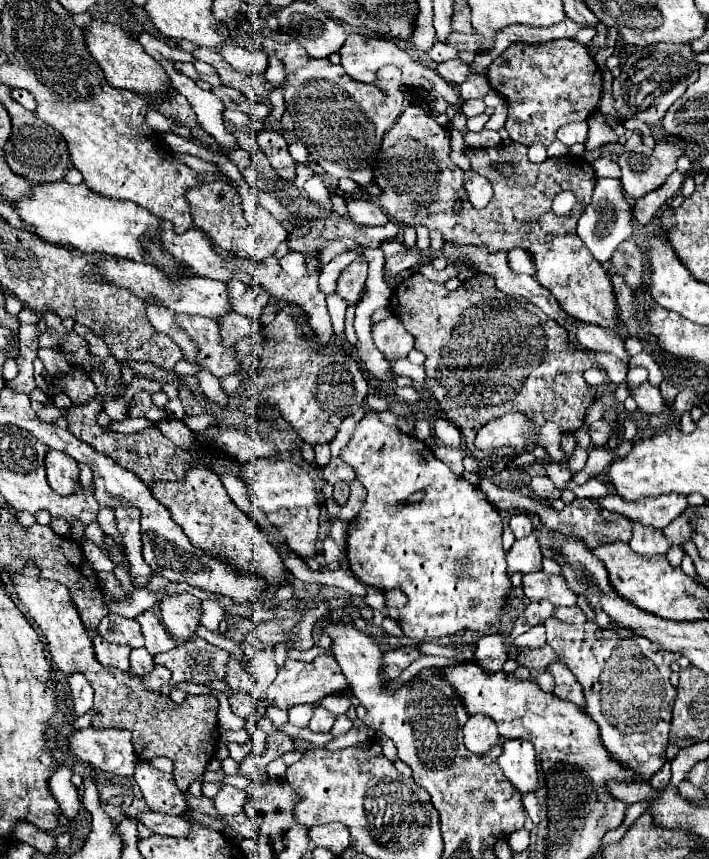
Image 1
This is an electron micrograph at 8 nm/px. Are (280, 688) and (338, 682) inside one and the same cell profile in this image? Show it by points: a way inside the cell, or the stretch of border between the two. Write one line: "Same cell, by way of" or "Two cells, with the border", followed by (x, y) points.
Same cell, by way of (309, 682)

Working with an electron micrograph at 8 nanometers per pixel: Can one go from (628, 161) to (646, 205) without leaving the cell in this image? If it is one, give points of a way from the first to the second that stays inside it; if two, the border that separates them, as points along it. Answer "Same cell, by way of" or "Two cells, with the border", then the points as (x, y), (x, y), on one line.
Two cells, with the border (635, 199), (641, 198), (641, 196), (646, 196), (649, 192), (655, 191), (657, 188), (660, 188), (665, 183), (665, 180), (673, 172), (677, 171)

